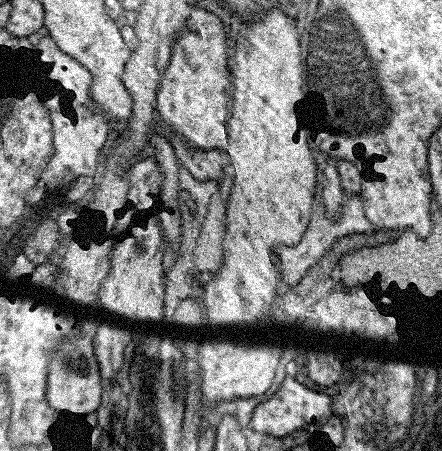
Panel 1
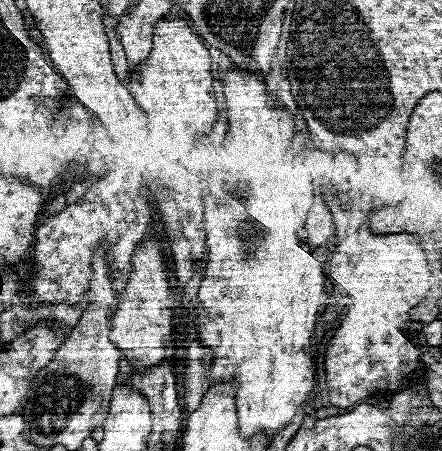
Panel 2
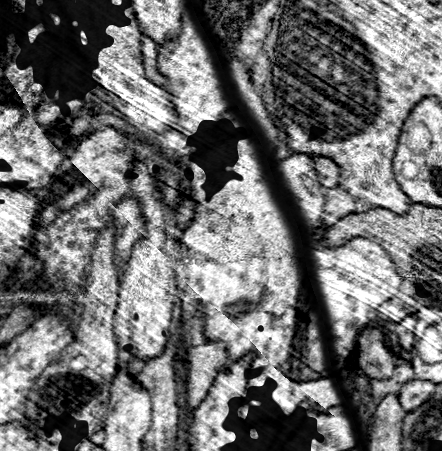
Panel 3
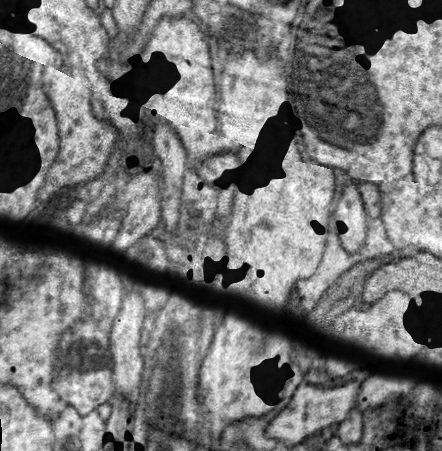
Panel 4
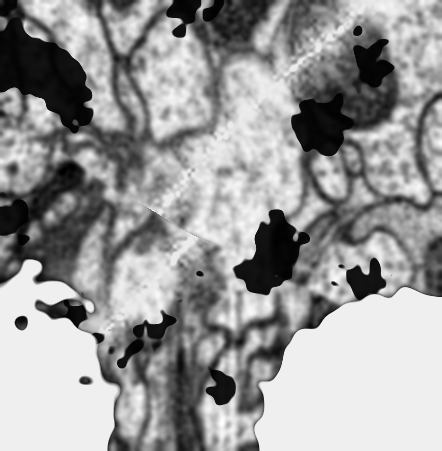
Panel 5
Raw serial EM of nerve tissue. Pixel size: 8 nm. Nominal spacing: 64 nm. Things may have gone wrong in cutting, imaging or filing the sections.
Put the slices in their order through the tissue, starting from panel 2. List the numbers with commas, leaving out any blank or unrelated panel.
2, 3, 5, 4, 1

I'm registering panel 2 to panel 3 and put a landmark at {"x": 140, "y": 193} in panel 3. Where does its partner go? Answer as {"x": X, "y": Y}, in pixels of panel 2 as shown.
{"x": 165, "y": 227}

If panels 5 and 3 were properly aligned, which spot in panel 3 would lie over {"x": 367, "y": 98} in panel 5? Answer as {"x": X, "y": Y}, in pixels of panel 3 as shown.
{"x": 344, "y": 109}

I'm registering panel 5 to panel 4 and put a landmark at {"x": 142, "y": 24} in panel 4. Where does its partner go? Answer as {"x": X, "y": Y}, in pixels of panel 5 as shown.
{"x": 138, "y": 10}

